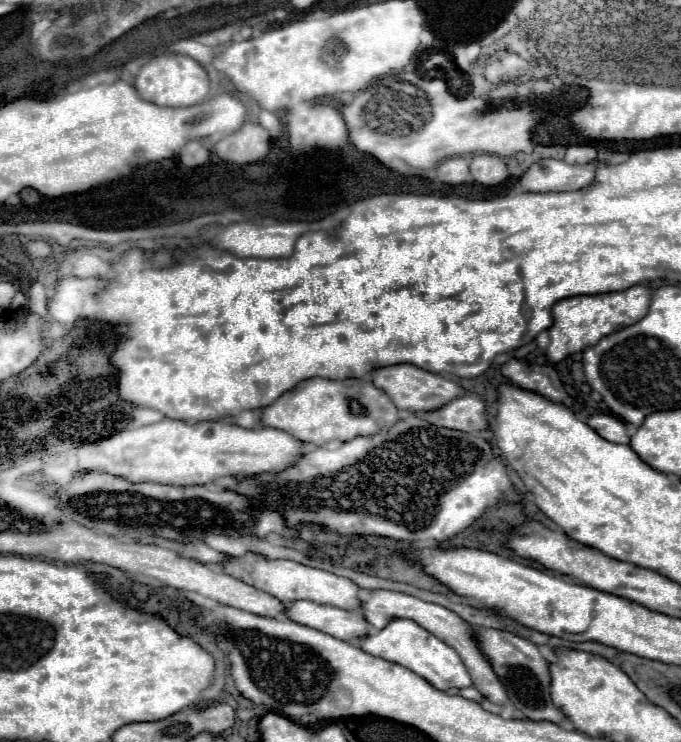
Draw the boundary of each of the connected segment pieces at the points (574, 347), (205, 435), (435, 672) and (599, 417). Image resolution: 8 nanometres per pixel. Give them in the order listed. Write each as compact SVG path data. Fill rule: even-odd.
M636 284L622 292L610 292L610 294L594 294L594 296L572 296L566 300L560 300L552 308L554 324L548 330L550 332L550 346L546 348L546 358L552 364L562 362L564 358L586 350L588 346L598 344L608 334L618 332L624 326L636 324L642 316L646 316L650 306L650 288Z
M164 418L158 424L118 432L106 440L84 444L78 450L80 468L104 470L130 482L158 484L210 484L224 476L258 476L258 472L282 472L302 456L304 444L276 428L246 430L224 422L186 424Z
M394 618L392 622L386 624L386 628L382 630L372 630L366 636L362 636L362 640L356 640L356 644L378 658L396 662L412 672L416 672L418 676L422 676L424 680L428 680L432 686L436 686L438 690L448 690L448 688L466 688L472 686L470 674L462 662L462 658L456 654L454 648L450 648L446 642L442 642L440 638L436 638L434 634L430 634L428 630L424 630L422 626L418 626L414 620L408 618Z
M594 414L588 418L588 426L594 428L602 438L606 438L610 442L628 444L628 440L630 440L626 434L624 422L612 414Z

